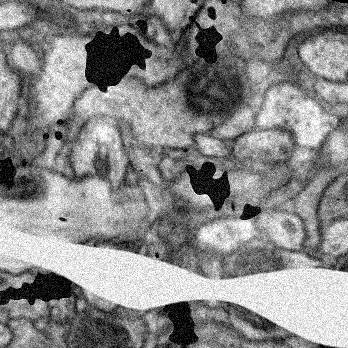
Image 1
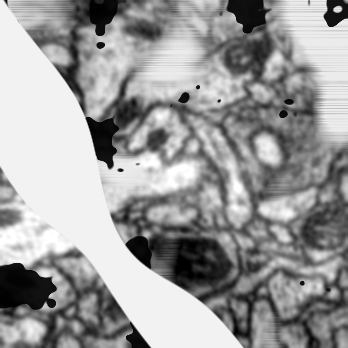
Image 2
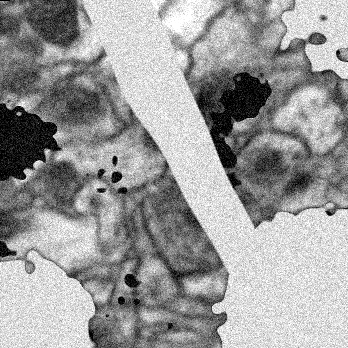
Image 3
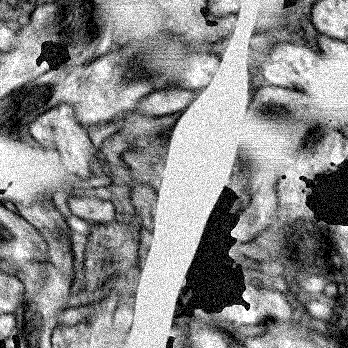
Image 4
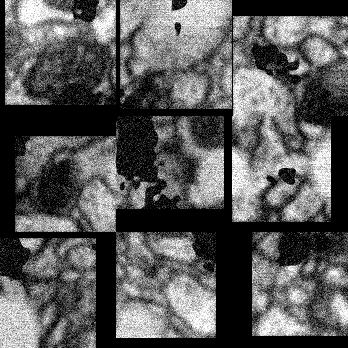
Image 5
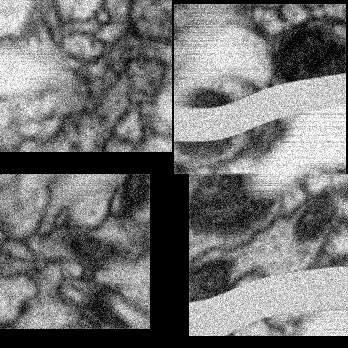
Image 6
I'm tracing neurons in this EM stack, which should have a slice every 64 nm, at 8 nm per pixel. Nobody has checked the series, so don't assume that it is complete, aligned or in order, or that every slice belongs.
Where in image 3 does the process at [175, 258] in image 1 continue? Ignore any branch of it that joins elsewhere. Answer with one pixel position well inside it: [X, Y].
[193, 308]

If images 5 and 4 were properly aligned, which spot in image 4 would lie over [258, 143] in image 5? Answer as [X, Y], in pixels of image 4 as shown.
[317, 127]

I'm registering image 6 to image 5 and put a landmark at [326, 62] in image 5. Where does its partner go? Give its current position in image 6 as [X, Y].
[301, 20]

